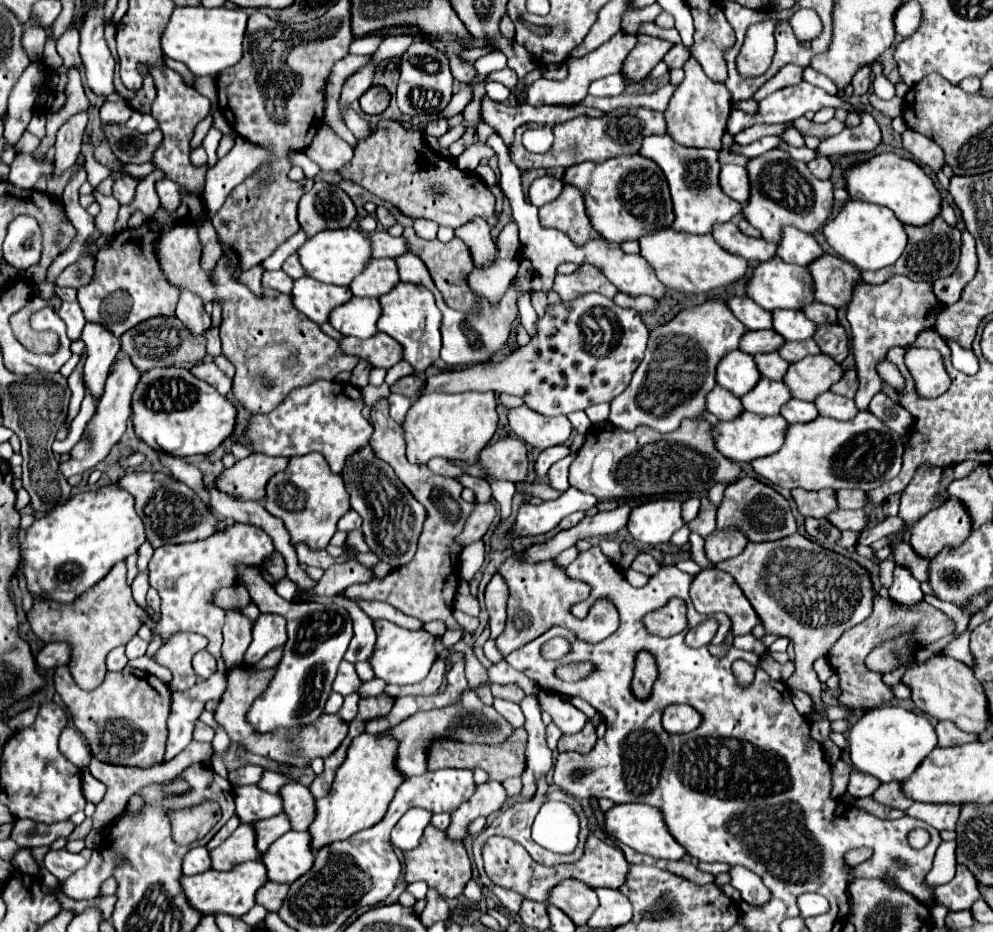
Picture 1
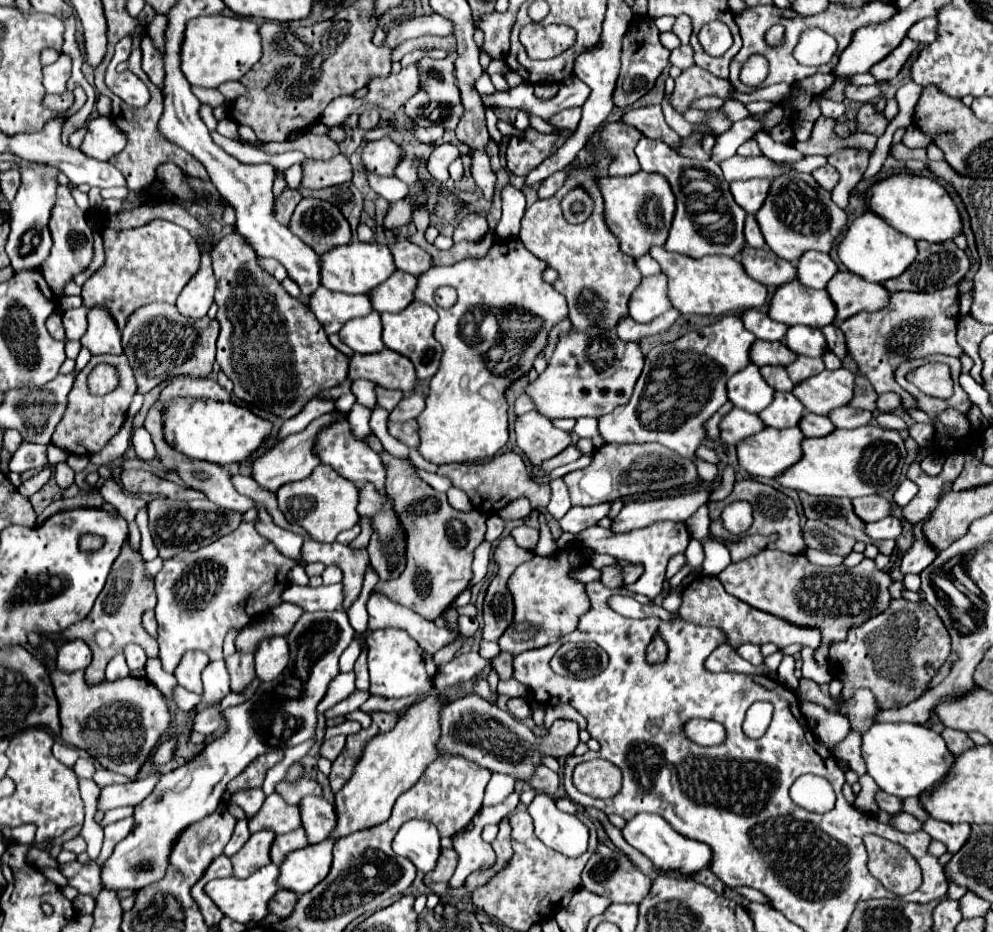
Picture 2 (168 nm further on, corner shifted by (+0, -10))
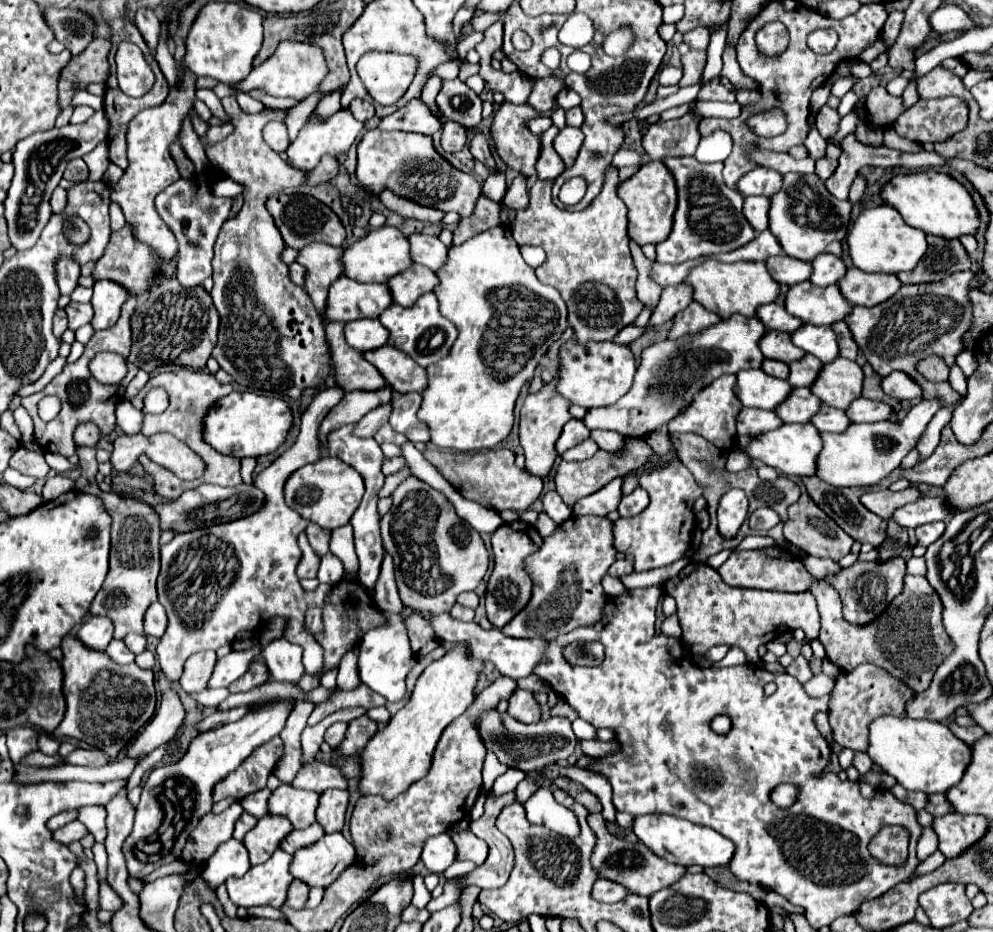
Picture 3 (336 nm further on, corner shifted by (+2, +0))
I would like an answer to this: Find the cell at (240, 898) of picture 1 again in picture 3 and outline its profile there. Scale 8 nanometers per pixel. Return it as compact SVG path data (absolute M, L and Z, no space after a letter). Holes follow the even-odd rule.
M275 850L271 858L259 866L251 866L245 876L225 880L229 898L235 906L273 906L281 908L287 896L287 886L293 880L289 874L291 854Z

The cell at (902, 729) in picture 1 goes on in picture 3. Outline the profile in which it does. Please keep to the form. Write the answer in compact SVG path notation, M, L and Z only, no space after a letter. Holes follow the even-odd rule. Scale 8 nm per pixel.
M879 716L869 724L869 748L867 754L871 756L873 764L883 768L887 774L891 774L897 784L901 784L905 790L947 790L959 778L963 776L963 770L971 762L971 748L955 738L951 730L941 724L941 722L931 722L931 720L913 720L909 716Z

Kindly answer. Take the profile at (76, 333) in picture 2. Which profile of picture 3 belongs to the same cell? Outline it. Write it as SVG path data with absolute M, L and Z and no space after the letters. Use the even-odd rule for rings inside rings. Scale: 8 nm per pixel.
M69 302L65 306L67 318L69 318L69 328L77 330L83 324L89 324L93 318L93 308L91 304L79 304L79 302Z

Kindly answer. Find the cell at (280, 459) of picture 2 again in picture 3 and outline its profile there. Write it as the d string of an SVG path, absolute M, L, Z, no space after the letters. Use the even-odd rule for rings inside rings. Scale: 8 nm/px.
M385 386L385 390L375 390L375 392L363 392L363 390L353 390L347 392L345 398L327 412L319 426L319 440L323 450L327 450L327 436L335 430L339 430L345 424L359 422L369 410L389 402L393 398L391 386Z

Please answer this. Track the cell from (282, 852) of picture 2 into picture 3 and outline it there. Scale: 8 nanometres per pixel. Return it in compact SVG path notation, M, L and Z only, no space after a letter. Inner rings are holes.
M315 822L315 824L307 826L307 828L303 828L303 830L291 830L291 832L285 836L285 840L281 842L279 848L281 848L283 852L287 852L287 854L293 854L295 850L305 848L305 846L311 846L313 842L317 842L317 840L323 838L323 836L325 836L323 828Z

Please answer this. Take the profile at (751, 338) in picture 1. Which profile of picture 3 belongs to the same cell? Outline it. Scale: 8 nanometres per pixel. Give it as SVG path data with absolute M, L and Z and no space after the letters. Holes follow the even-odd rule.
M767 330L763 334L763 338L759 340L759 348L763 352L765 358L773 358L773 360L781 360L785 364L791 364L799 358L805 356L805 350L799 350L793 346L791 336L787 332L775 332L775 330Z

